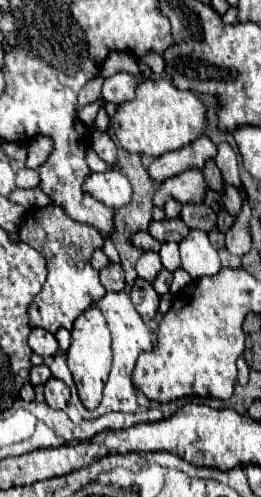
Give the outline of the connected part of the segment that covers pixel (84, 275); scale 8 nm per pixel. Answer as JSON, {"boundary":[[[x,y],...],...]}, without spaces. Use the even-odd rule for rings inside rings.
{"boundary":[[[41,207],[25,213],[23,225],[19,227],[19,239],[35,245],[45,255],[49,267],[43,291],[29,305],[29,325],[43,327],[51,333],[57,333],[59,327],[71,329],[73,321],[107,293],[99,283],[99,273],[91,267],[91,255],[95,249],[103,247],[103,235],[95,227],[67,217],[61,207]]]}

